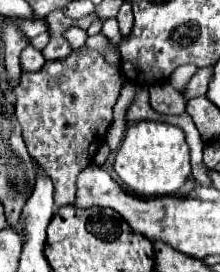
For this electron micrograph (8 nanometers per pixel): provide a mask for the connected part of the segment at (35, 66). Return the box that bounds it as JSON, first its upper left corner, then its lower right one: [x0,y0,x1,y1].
[20,43,46,71]

